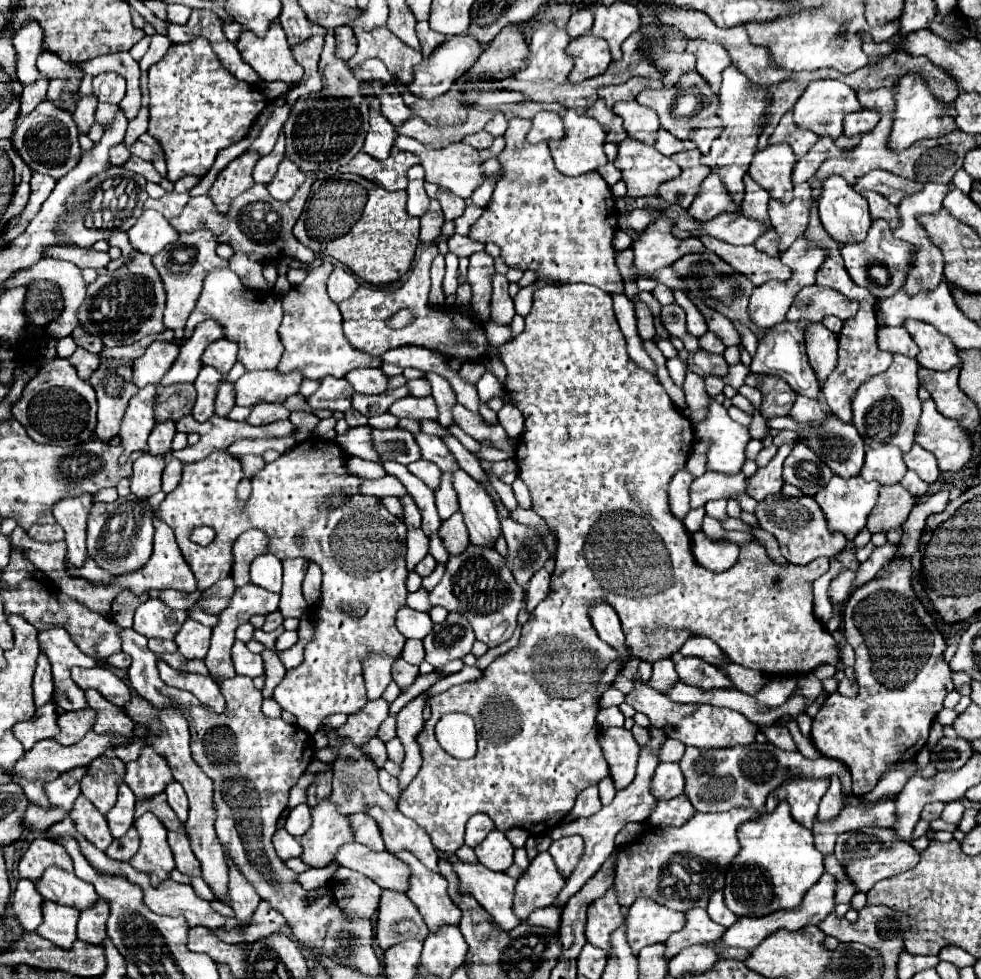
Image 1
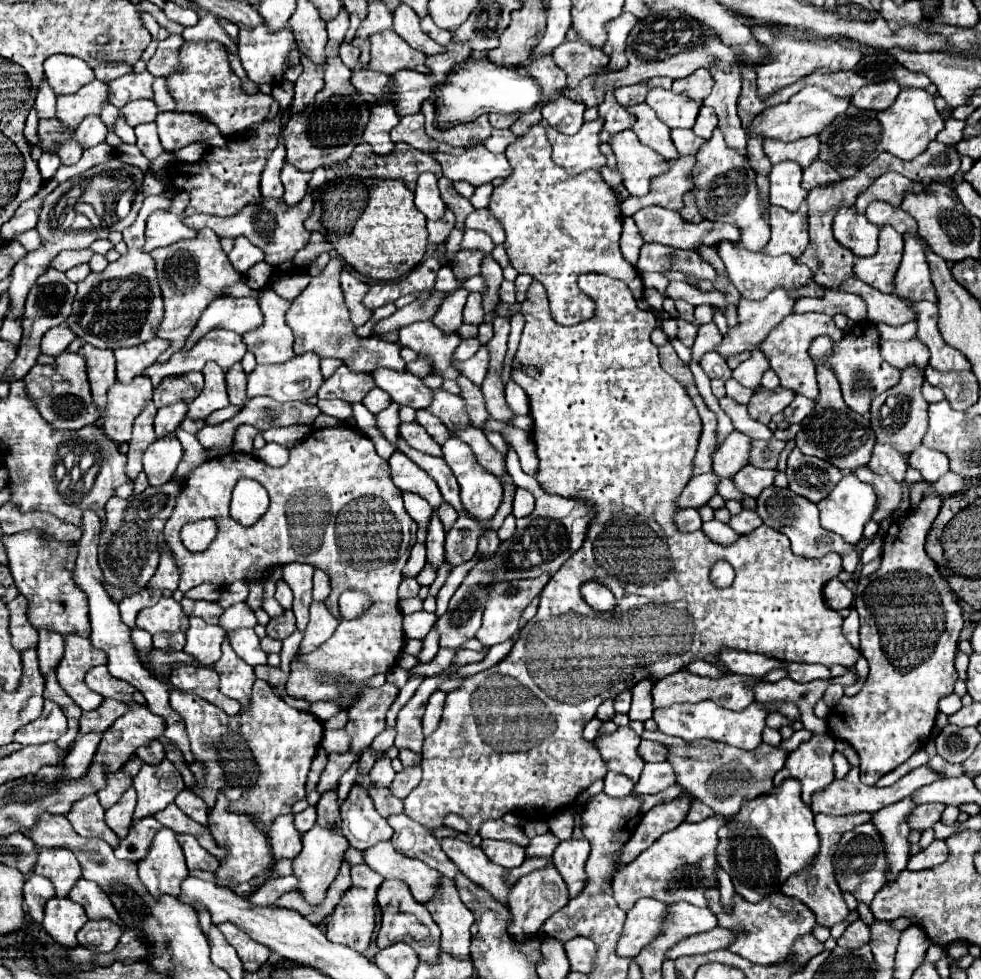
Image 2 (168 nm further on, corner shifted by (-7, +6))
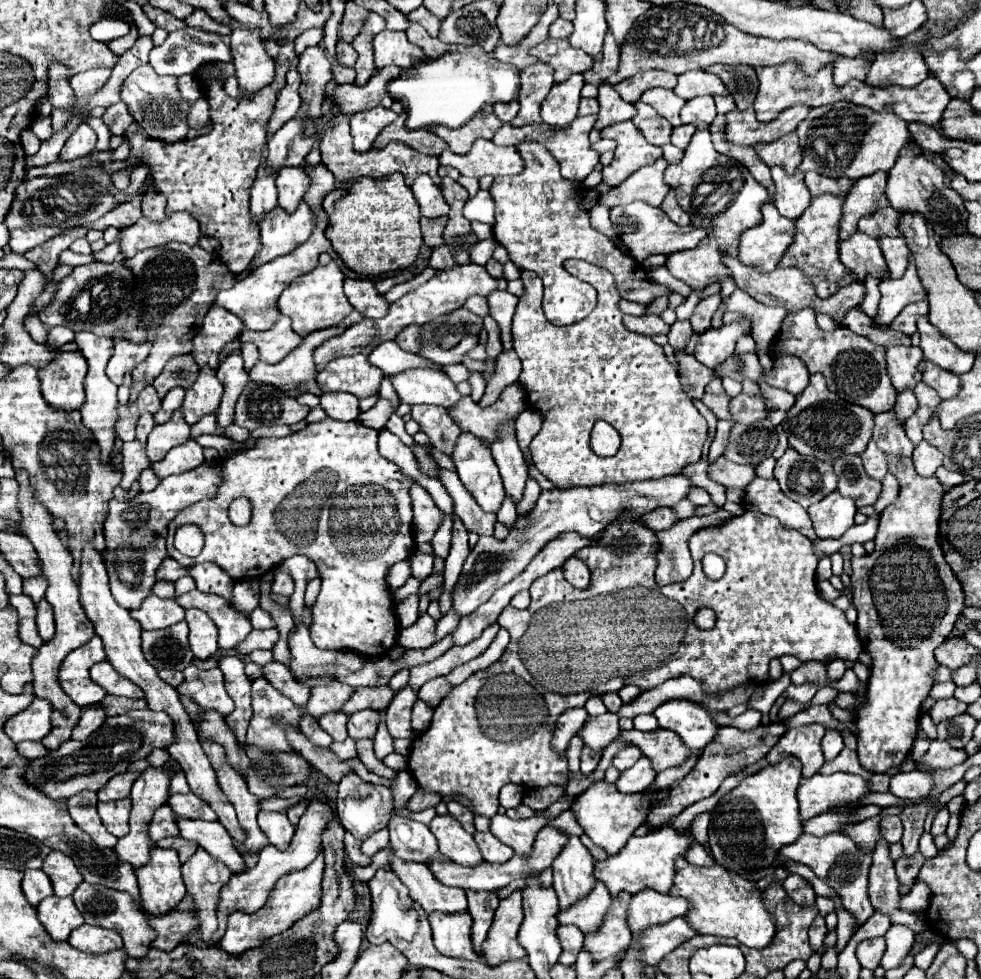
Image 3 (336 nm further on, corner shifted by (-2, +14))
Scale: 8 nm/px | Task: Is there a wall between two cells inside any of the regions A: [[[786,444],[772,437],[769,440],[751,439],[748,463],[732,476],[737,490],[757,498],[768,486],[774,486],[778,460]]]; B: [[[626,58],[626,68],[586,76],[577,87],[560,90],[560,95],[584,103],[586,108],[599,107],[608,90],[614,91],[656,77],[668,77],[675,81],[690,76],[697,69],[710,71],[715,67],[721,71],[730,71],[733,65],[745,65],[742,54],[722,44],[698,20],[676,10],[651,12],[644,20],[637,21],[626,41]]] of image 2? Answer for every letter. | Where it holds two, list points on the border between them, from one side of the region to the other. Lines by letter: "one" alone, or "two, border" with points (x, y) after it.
A: two, border (748, 463), (762, 468), (775, 471)
B: one

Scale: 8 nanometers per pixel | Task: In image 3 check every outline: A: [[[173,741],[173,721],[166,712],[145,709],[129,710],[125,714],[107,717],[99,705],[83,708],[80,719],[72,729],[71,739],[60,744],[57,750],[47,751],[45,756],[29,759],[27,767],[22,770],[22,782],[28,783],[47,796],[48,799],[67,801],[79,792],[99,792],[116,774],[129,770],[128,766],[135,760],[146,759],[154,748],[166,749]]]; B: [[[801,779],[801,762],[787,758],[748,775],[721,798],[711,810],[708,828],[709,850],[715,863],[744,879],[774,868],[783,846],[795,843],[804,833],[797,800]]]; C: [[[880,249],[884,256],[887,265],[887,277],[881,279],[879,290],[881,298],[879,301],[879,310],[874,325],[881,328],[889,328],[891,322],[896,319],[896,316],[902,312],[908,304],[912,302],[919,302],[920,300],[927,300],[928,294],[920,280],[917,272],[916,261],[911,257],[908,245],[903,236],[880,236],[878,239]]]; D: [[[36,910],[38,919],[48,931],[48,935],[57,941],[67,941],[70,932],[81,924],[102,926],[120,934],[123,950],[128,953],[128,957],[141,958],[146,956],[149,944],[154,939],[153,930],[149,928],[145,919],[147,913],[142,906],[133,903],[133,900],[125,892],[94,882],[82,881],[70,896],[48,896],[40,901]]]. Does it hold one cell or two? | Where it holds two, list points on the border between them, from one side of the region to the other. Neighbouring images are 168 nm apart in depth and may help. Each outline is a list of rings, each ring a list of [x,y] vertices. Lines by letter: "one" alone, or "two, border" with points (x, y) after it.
A: two, border (106, 716), (98, 729), (85, 739), (71, 739)
B: one
C: two, border (910, 256), (903, 273), (899, 277), (887, 277)
D: two, border (71, 895), (75, 907), (81, 913), (85, 922)

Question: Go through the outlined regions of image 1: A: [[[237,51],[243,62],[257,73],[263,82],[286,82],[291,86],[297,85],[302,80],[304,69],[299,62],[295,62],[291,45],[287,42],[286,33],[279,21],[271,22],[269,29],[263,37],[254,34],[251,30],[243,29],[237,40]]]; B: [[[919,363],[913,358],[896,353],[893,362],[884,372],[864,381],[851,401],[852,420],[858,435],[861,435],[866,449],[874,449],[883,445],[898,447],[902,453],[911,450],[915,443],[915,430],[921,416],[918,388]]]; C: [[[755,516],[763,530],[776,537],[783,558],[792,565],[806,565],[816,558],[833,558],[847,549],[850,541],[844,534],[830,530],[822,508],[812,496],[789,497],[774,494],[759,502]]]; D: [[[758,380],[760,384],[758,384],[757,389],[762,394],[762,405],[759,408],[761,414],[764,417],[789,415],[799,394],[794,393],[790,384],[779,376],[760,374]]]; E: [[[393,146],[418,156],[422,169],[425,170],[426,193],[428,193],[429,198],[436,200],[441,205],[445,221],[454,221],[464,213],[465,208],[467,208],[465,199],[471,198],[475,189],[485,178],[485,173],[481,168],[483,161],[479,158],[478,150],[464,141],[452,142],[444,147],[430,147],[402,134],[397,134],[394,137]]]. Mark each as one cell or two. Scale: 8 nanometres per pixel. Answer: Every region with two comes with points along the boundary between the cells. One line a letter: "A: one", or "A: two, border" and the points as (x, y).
A: one
B: one
C: one
D: one
E: two, border (425, 183), (431, 182), (446, 187), (464, 199)

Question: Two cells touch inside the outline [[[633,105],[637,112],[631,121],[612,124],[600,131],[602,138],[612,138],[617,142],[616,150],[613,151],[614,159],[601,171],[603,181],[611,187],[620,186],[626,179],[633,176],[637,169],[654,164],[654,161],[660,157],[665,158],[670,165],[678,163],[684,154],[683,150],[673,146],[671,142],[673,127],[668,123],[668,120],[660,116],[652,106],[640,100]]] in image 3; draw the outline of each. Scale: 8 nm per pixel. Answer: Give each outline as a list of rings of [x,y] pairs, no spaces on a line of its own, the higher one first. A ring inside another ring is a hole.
[[[640,100],[633,105],[637,111],[631,120],[634,126],[642,133],[647,142],[662,148],[663,158],[667,160],[668,165],[678,163],[682,159],[684,151],[673,146],[671,142],[673,127],[668,120],[660,116],[652,106]]]
[[[630,120],[607,126],[600,134],[604,139],[612,138],[617,142],[614,159],[601,171],[603,181],[611,187],[620,186],[637,169],[654,164],[663,157],[662,148],[647,142]]]

